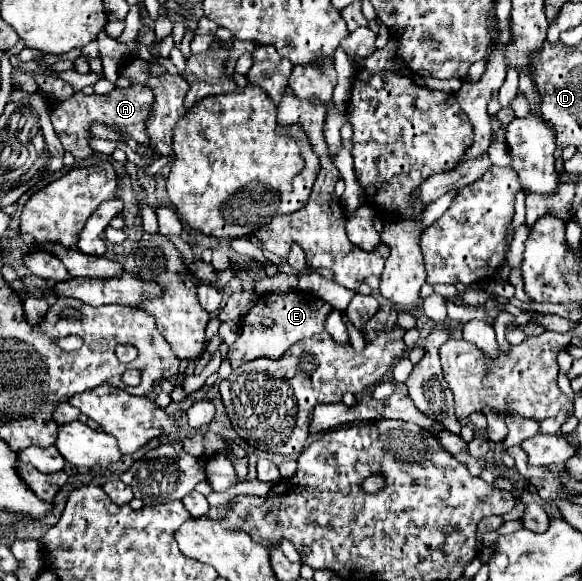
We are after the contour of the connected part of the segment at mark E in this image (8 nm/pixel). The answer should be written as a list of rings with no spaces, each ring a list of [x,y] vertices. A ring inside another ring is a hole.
[[[304,291],[270,293],[270,295],[260,297],[256,301],[256,305],[248,311],[248,315],[242,319],[244,325],[242,325],[240,337],[228,349],[228,359],[232,363],[232,369],[238,369],[246,361],[252,361],[258,357],[280,359],[300,339],[322,333],[324,321],[330,311],[332,311],[332,305],[328,301],[322,301],[318,297],[310,297],[310,293],[304,293]],[[266,319],[274,321],[274,325],[266,325],[264,323]]]

